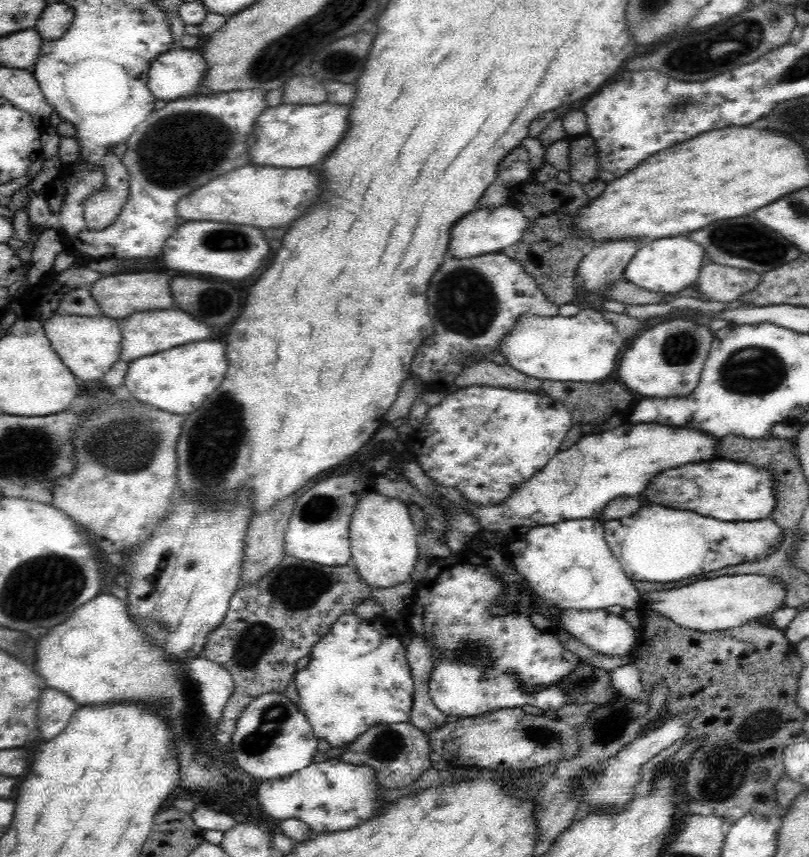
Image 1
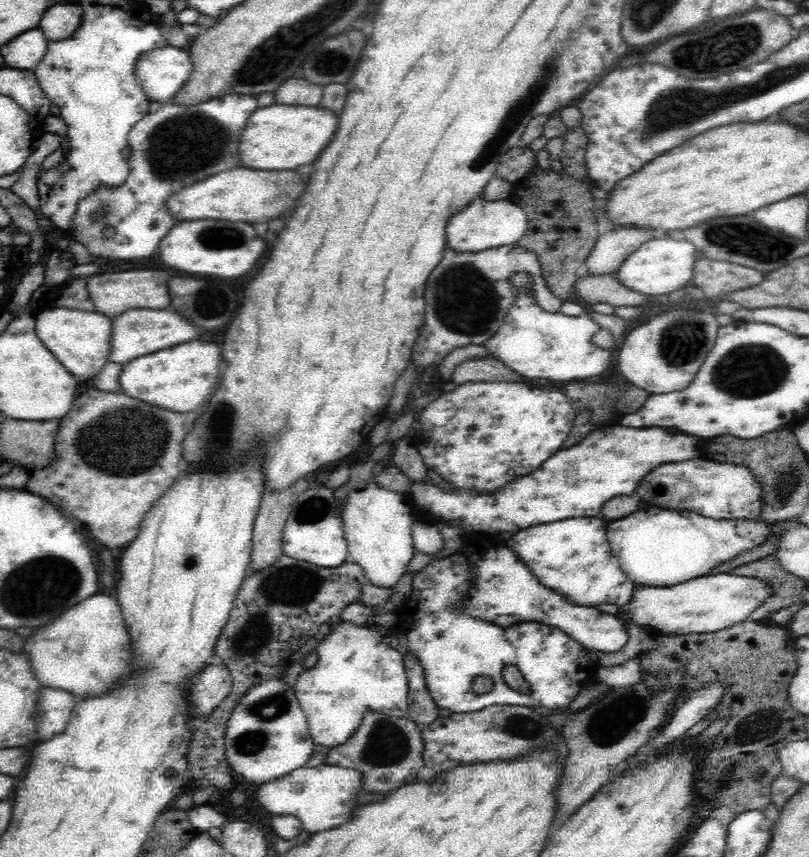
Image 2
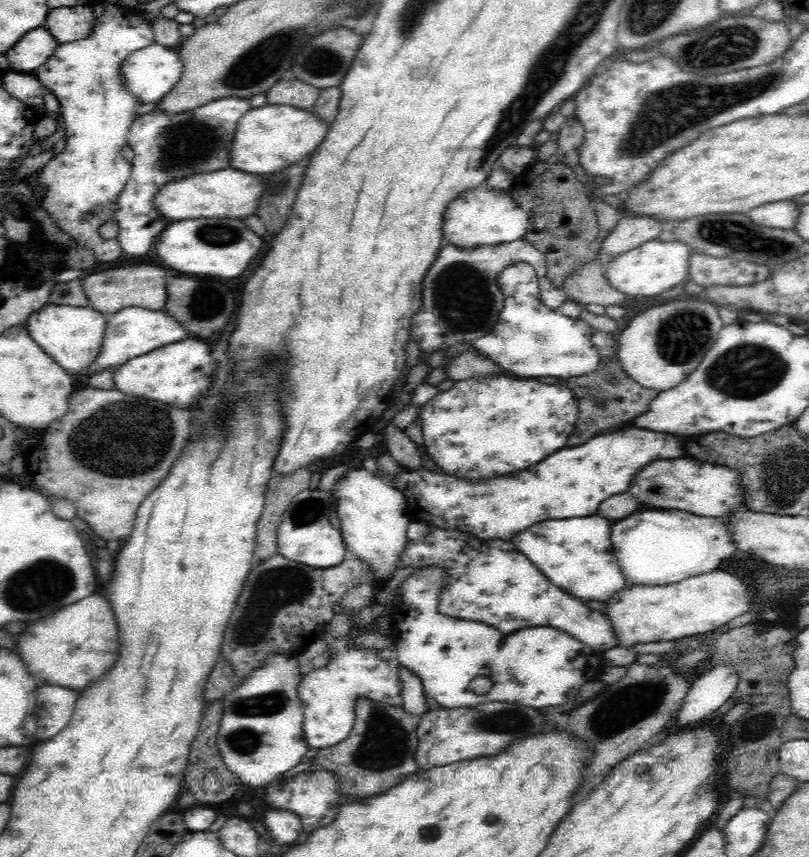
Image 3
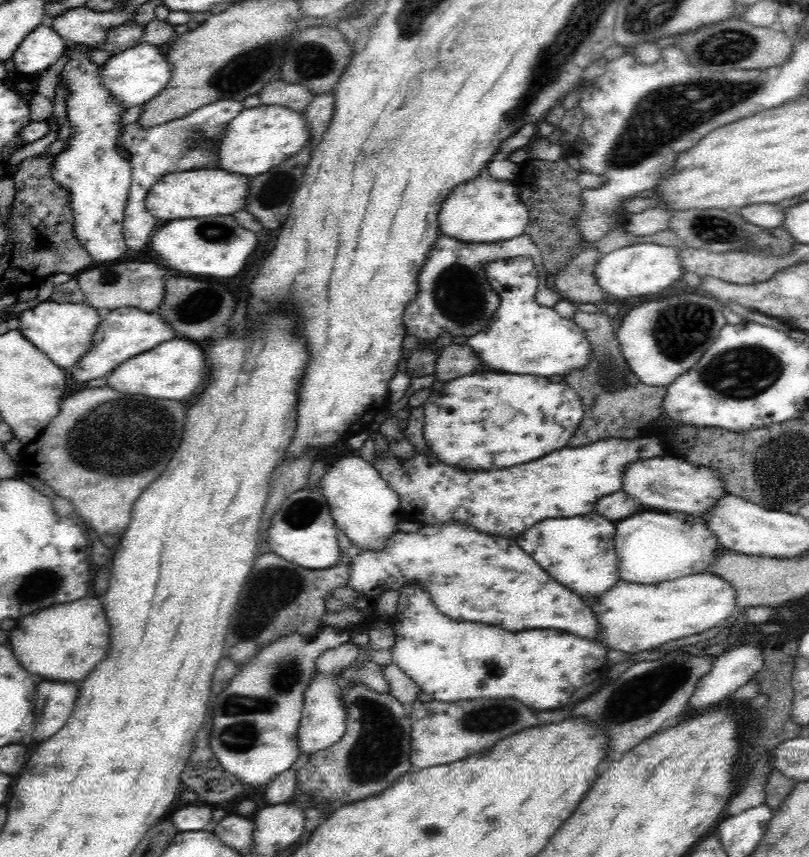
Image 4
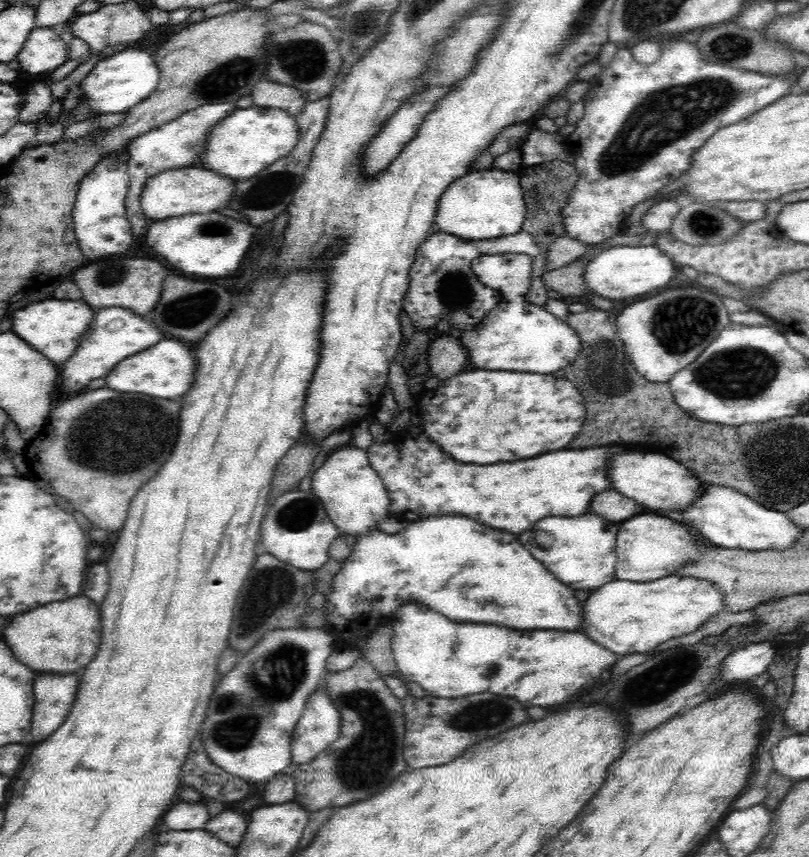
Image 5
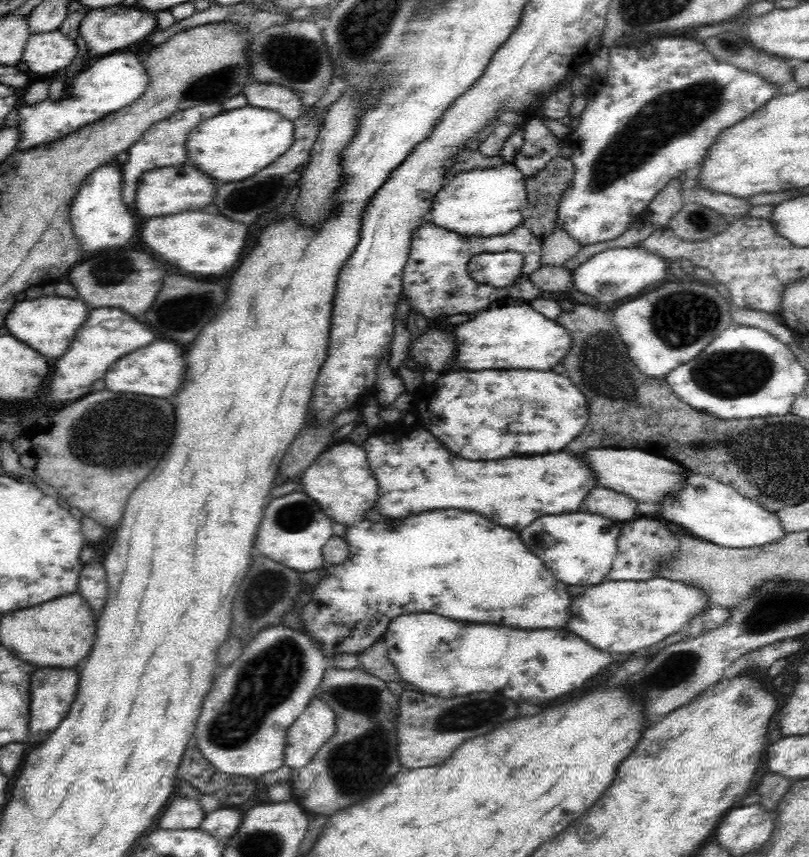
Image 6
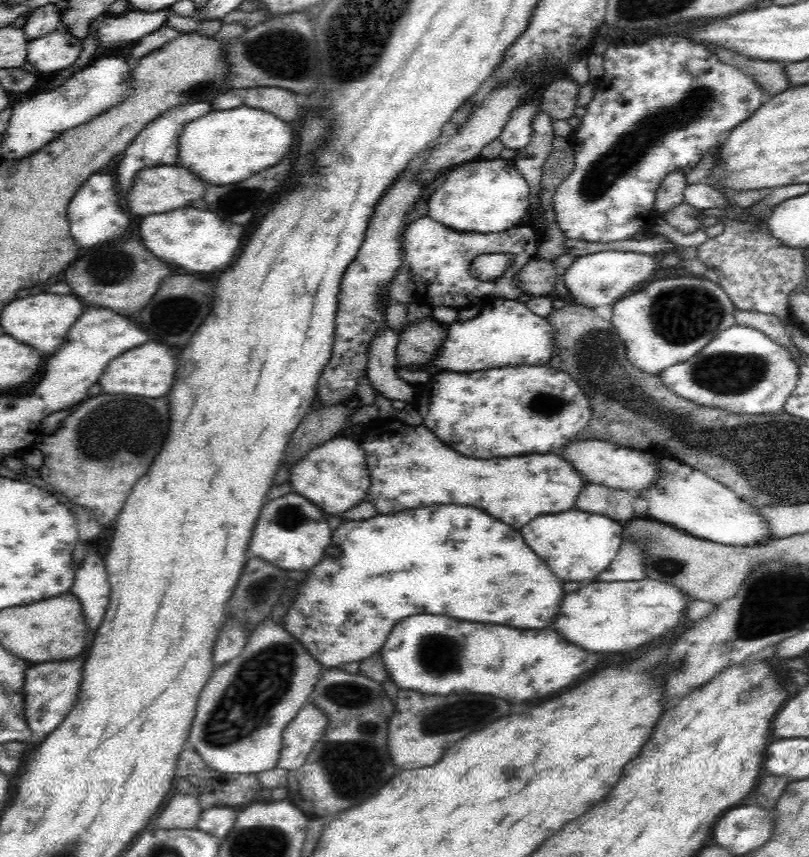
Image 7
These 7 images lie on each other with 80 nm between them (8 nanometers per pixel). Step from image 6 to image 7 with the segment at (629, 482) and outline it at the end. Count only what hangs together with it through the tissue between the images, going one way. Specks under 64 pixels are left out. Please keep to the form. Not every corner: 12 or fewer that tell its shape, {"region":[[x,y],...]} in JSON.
{"region":[[600,440],[564,458],[587,483],[635,496],[655,485],[656,456]]}

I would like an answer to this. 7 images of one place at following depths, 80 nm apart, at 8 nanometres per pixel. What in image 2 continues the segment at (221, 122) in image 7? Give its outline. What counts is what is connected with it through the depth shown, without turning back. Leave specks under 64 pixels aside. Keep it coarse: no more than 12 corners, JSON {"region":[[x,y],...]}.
{"region":[[260,107],[244,128],[242,166],[294,170],[333,140],[340,115]]}

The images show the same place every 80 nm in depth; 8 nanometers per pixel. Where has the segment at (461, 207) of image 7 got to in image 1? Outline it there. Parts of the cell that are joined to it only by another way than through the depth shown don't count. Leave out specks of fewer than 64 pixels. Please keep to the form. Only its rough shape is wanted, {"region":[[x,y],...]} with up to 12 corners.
{"region":[[512,203],[476,208],[451,228],[448,257],[498,253],[524,236]]}

